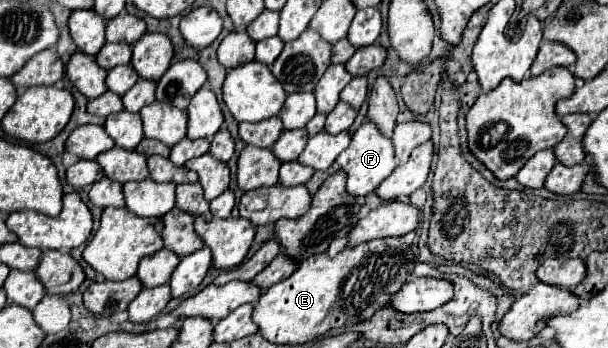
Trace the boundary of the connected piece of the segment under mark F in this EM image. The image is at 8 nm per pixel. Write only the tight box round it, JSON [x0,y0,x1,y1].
[336,122,396,196]

